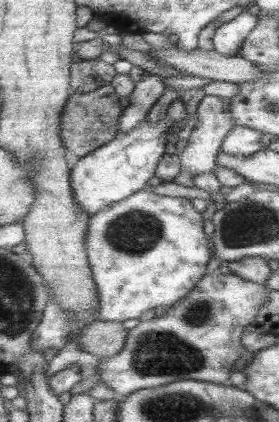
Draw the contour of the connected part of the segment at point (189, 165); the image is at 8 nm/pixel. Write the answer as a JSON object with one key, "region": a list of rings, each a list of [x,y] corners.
{"region":[[[206,95],[196,109],[196,116],[199,119],[195,130],[187,137],[187,145],[178,152],[181,171],[186,171],[190,177],[196,178],[200,174],[216,171],[216,158],[221,152],[221,145],[224,137],[234,127],[230,114],[224,110],[227,101],[218,97]]]}

